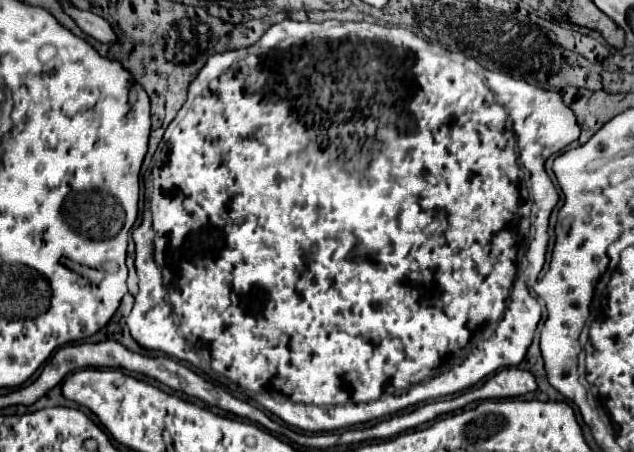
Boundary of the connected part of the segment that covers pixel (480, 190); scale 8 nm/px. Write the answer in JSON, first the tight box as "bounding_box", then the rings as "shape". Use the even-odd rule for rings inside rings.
{"bounding_box":[128,20,580,432],"shape":[[[284,20],[274,24],[256,44],[248,48],[210,56],[196,80],[189,85],[187,100],[166,129],[160,152],[156,154],[156,164],[152,170],[154,192],[150,200],[152,218],[150,212],[144,210],[140,226],[132,232],[134,264],[140,288],[135,296],[134,308],[128,316],[132,338],[144,350],[160,350],[170,358],[190,362],[202,372],[212,370],[214,375],[210,377],[214,382],[218,379],[222,383],[227,379],[242,386],[246,394],[260,406],[282,418],[286,424],[306,432],[340,430],[390,416],[406,406],[468,390],[498,368],[518,366],[532,344],[534,330],[542,316],[542,306],[528,288],[528,282],[534,282],[542,270],[548,248],[548,218],[558,202],[558,192],[544,170],[544,162],[548,156],[572,144],[580,136],[580,126],[574,118],[574,112],[562,102],[562,98],[558,98],[556,92],[546,92],[524,80],[514,80],[506,74],[484,70],[474,60],[464,60],[464,64],[420,48],[416,34],[404,28],[340,20],[326,20],[320,24]],[[464,64],[472,70],[482,70],[486,80],[468,70]],[[496,100],[506,110],[502,110]],[[506,112],[514,122],[514,130],[508,126]],[[518,152],[520,164],[530,172],[532,180],[536,204],[534,224],[528,220],[532,200],[528,190],[520,188],[522,168],[518,164]],[[358,246],[364,246],[366,254],[356,256]],[[524,256],[526,268],[518,270]],[[426,378],[428,386],[412,386],[424,382]]]}

